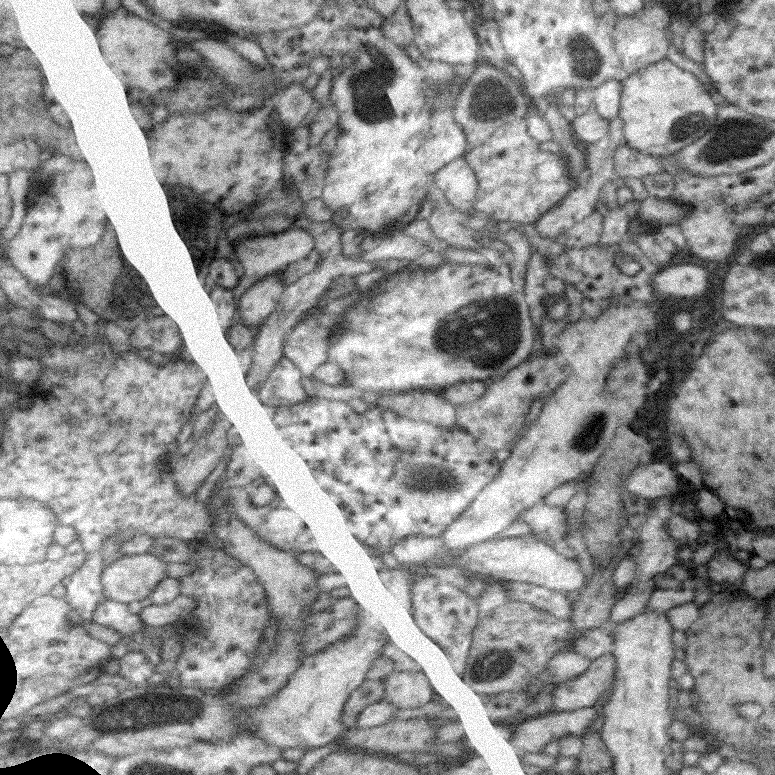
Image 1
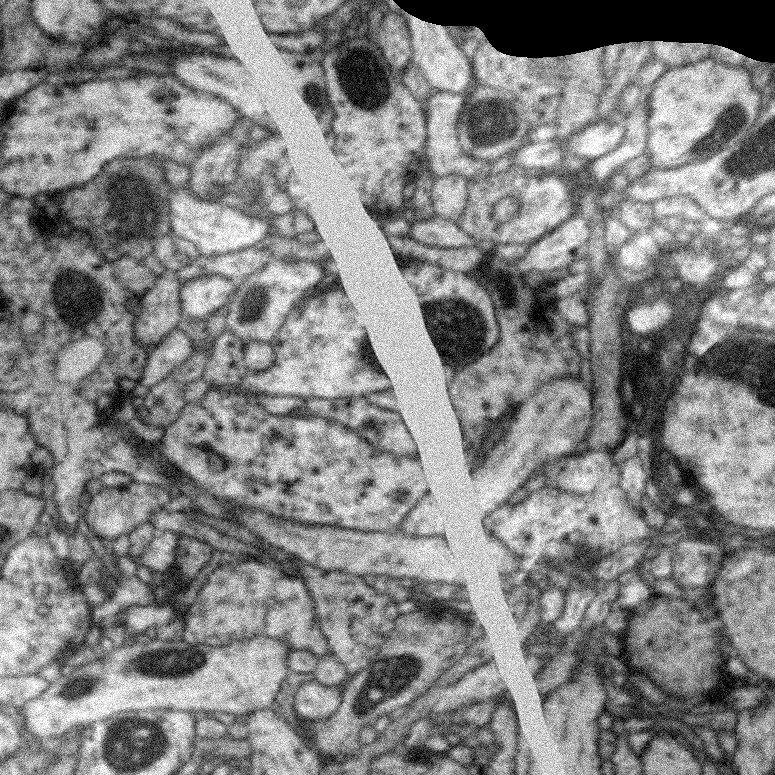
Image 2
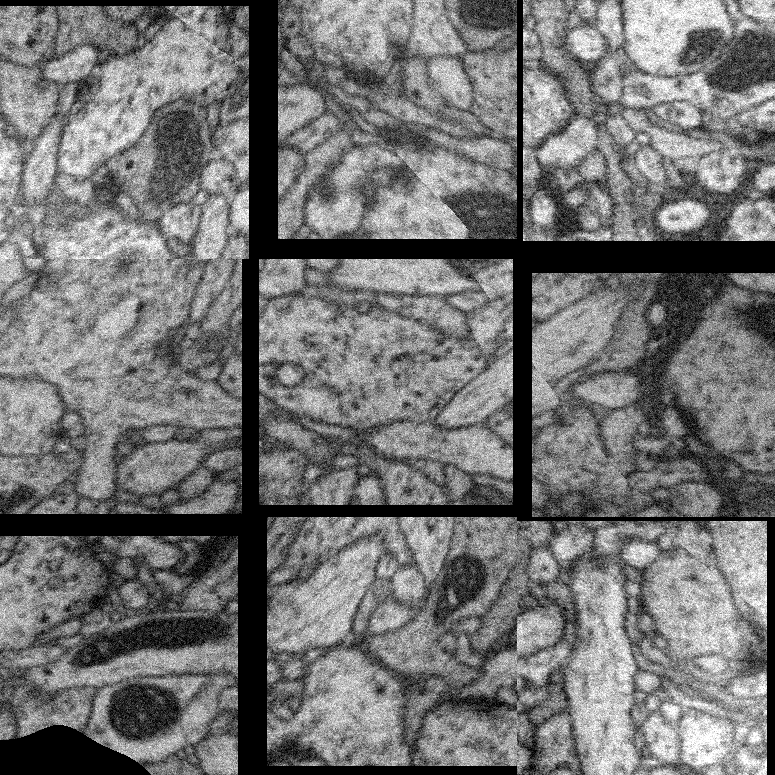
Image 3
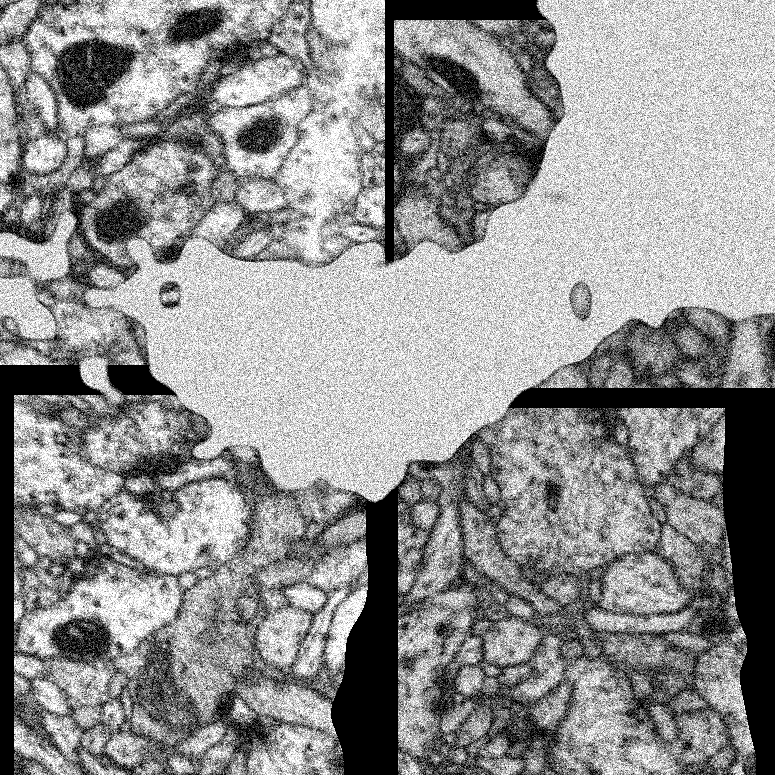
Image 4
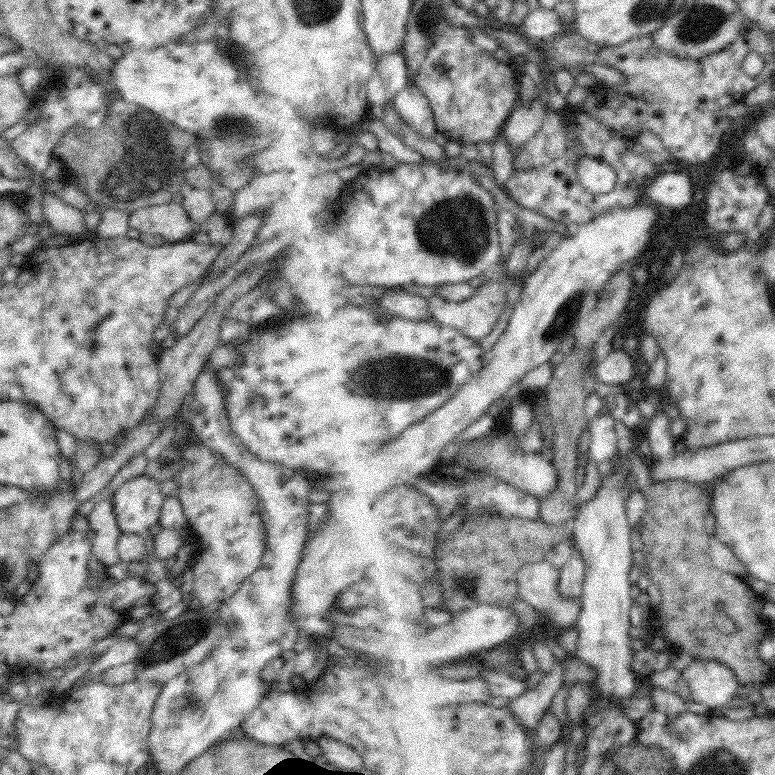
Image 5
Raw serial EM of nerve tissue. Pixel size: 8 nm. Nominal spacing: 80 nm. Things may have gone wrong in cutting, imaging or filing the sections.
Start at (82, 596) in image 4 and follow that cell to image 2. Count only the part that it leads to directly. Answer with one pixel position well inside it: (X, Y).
(57, 137)

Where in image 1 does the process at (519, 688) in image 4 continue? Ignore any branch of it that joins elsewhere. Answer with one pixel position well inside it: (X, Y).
(93, 449)

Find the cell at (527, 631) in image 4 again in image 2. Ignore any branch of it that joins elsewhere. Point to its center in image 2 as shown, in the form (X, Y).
(114, 512)

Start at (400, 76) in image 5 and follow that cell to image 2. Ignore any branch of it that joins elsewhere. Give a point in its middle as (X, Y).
(444, 158)

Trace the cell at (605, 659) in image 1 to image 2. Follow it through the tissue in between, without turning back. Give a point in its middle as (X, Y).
(488, 681)

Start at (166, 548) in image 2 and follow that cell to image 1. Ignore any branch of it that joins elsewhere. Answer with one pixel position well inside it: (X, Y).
(156, 615)

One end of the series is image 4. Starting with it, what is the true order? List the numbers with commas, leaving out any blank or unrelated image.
4, 5, 1, 3, 2

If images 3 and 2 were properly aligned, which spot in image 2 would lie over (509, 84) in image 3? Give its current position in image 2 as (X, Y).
(501, 194)

